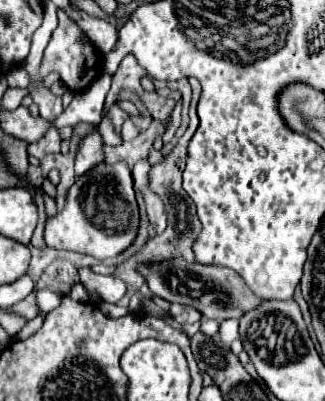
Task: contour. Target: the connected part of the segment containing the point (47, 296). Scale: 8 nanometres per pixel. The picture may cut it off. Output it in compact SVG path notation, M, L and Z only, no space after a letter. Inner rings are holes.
M36 290L36 306L40 308L40 312L50 312L50 310L54 310L54 306L58 306L58 296L56 296L56 292L52 292L52 290Z

